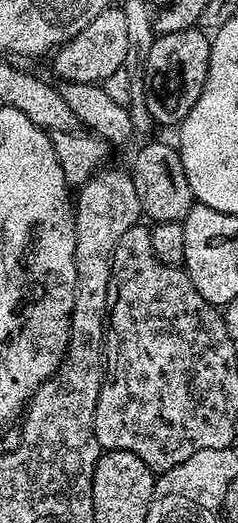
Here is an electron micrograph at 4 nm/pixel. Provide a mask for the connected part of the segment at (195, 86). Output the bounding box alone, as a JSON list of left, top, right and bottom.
[147,27,211,126]

